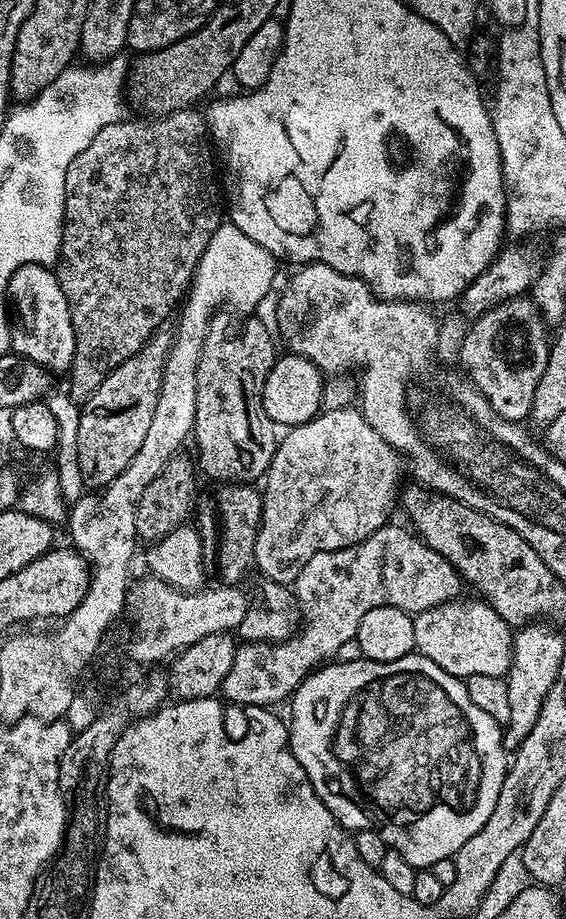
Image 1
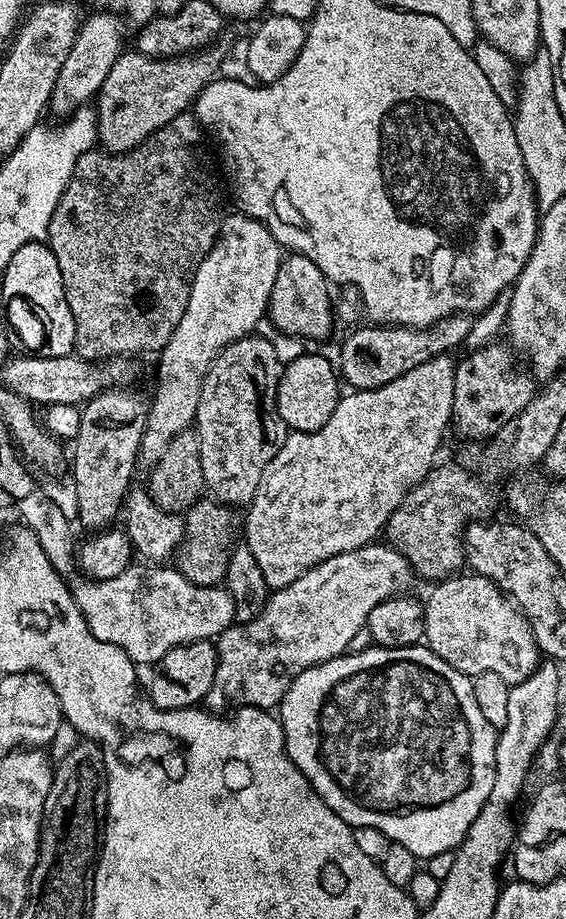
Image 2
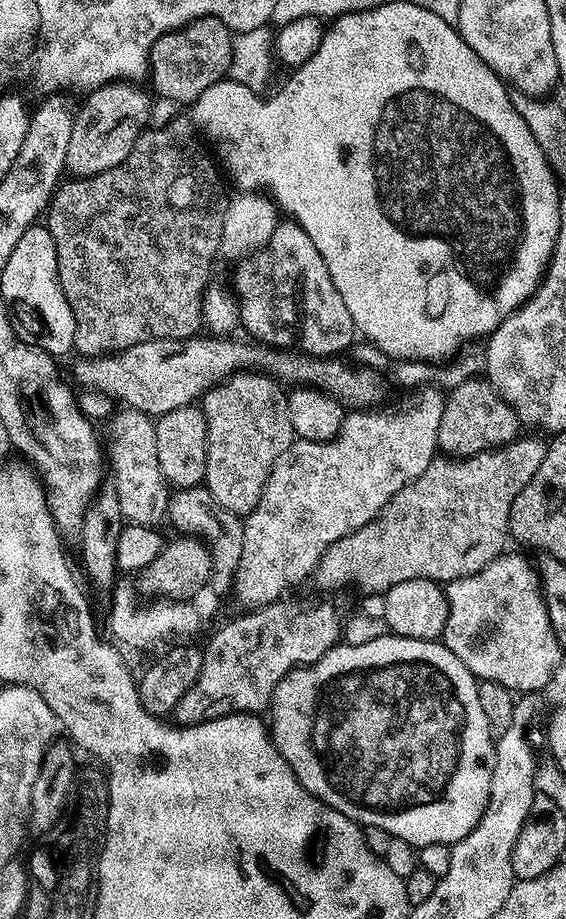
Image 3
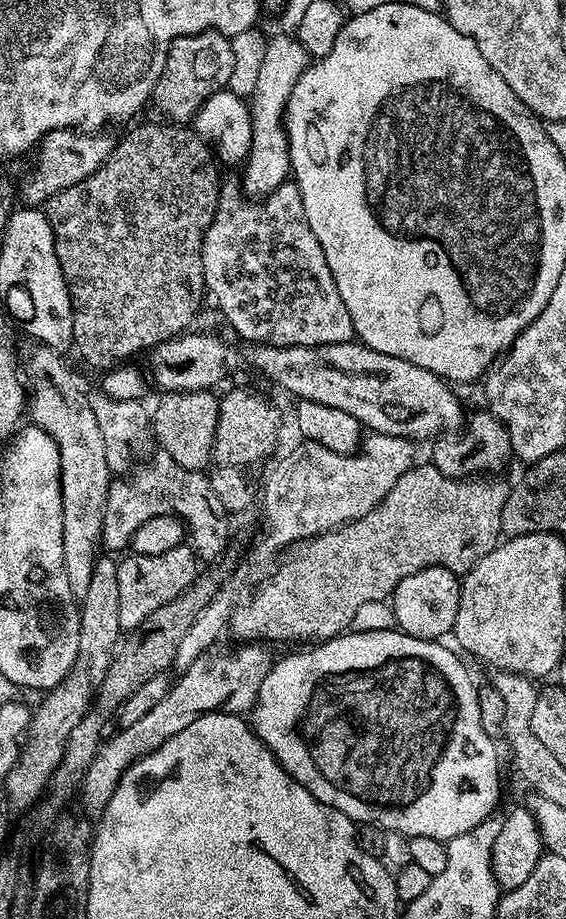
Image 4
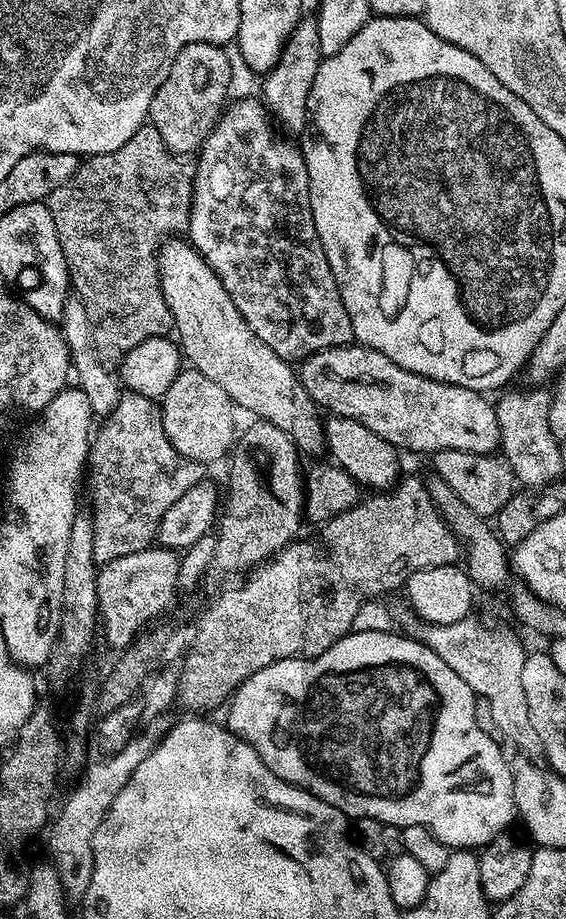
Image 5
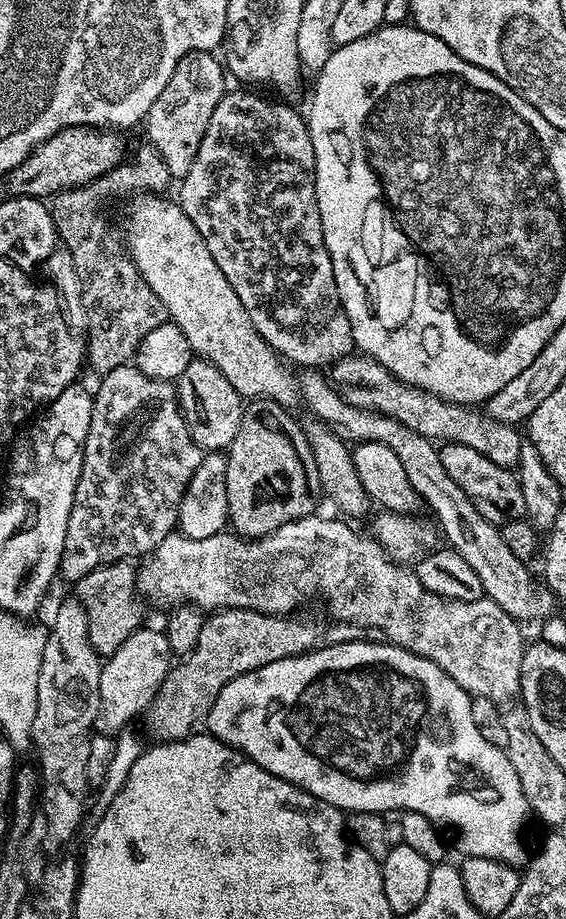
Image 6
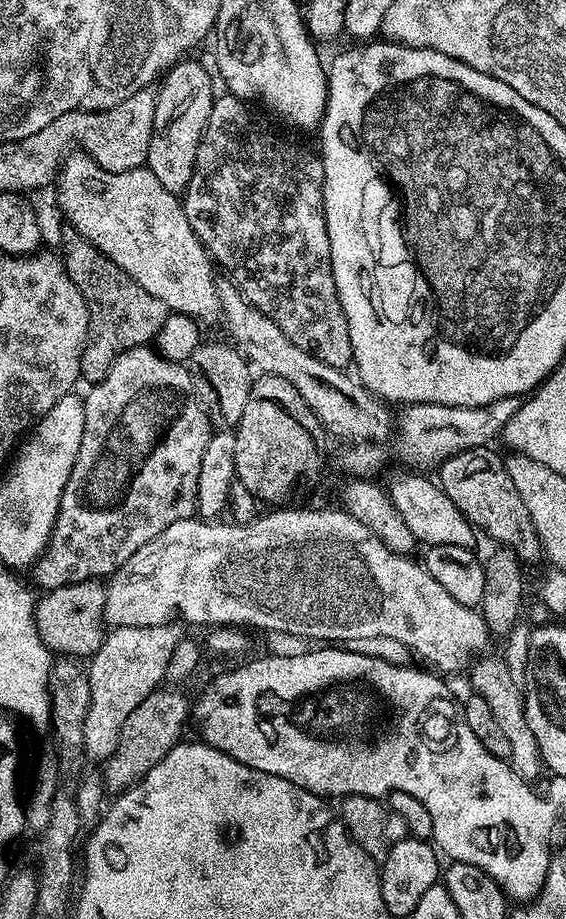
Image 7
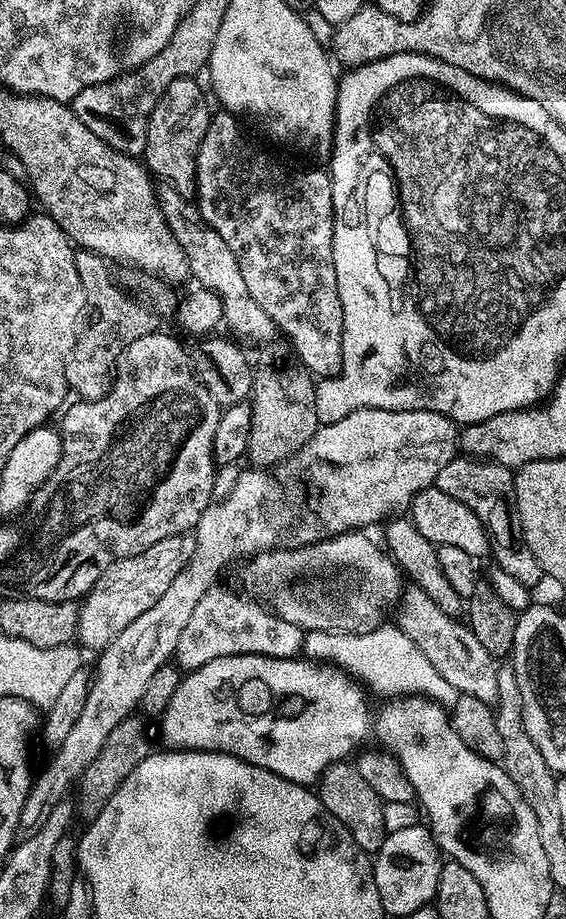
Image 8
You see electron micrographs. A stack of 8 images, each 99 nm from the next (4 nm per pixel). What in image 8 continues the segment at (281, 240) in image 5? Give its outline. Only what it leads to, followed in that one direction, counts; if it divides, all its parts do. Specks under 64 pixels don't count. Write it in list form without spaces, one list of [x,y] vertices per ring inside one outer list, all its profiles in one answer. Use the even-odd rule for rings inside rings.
[[[216,110],[211,113],[208,129],[196,155],[196,191],[194,193],[196,208],[200,211],[200,217],[222,238],[222,242],[226,242],[226,246],[230,246],[234,258],[238,258],[238,270],[242,270],[242,278],[246,281],[246,290],[250,290],[250,298],[254,298],[254,302],[258,302],[258,306],[262,306],[262,310],[266,310],[266,314],[276,324],[279,335],[286,338],[287,343],[292,345],[293,352],[299,354],[300,363],[316,378],[341,375],[342,330],[344,327],[342,326],[342,302],[338,298],[338,284],[332,261],[332,225],[334,221],[332,218],[331,177],[327,171],[319,172],[316,168],[287,168],[282,161],[275,160],[270,153],[255,148],[244,137],[240,124],[241,121],[231,112]],[[328,332],[338,333],[337,336],[332,336],[332,340],[336,340],[336,344],[328,344]]]

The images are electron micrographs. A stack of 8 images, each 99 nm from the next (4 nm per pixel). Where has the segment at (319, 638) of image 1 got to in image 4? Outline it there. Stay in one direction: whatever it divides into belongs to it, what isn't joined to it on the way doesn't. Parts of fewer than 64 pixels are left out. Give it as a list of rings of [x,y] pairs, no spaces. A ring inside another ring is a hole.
[[[240,642],[232,647],[236,648],[199,656],[185,672],[175,677],[176,682],[174,680],[169,687],[162,702],[147,711],[134,726],[116,730],[113,736],[111,733],[101,743],[94,762],[90,762],[90,770],[86,770],[84,783],[80,786],[79,795],[84,796],[85,813],[102,814],[110,798],[114,798],[114,790],[119,786],[125,770],[136,760],[158,750],[158,746],[174,738],[174,734],[182,734],[182,730],[186,730],[186,726],[191,726],[193,722],[198,722],[198,718],[211,712],[251,713],[256,707],[262,680],[273,666],[273,649],[260,642]]]

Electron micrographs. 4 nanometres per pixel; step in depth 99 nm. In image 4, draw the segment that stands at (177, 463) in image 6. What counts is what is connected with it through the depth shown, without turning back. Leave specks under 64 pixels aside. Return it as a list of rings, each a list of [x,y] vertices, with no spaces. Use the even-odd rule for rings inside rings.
[[[157,454],[145,468],[138,468],[127,478],[113,479],[108,485],[106,514],[100,538],[103,547],[112,554],[120,551],[123,553],[131,545],[134,530],[138,530],[142,522],[150,522],[150,518],[162,515],[162,506],[156,504],[156,496],[188,496],[188,492],[192,492],[192,496],[204,496],[200,488],[208,488],[210,485],[200,480],[203,471],[178,466],[169,456],[163,454]]]

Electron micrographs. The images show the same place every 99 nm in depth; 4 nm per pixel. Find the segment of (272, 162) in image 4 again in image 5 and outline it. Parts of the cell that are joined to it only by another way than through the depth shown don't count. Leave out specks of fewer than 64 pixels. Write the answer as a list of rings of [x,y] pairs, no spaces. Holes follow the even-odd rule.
[[[304,18],[297,24],[295,30],[290,34],[290,38],[285,42],[278,62],[263,77],[262,99],[271,119],[279,127],[281,124],[288,132],[303,133],[305,131],[306,121],[310,116],[308,95],[314,86],[314,78],[320,69],[321,59],[318,26],[315,19]]]

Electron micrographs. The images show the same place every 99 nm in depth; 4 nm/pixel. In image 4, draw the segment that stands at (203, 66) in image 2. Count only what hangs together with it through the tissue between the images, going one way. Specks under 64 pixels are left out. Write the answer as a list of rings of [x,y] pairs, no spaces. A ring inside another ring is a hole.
[[[59,128],[44,135],[38,151],[35,153],[36,169],[18,184],[18,196],[28,206],[47,205],[48,199],[70,186],[78,186],[82,178],[90,178],[94,170],[98,170],[106,162],[113,150],[113,137],[107,136],[104,130],[77,130],[75,128]]]

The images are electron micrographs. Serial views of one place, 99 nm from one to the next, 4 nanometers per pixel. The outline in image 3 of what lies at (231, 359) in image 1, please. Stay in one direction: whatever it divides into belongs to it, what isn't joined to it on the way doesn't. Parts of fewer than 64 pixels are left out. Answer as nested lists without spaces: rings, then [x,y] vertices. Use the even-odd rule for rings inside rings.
[[[235,372],[204,393],[202,407],[208,431],[204,484],[222,507],[247,517],[258,506],[272,467],[294,442],[285,389],[263,372]]]

